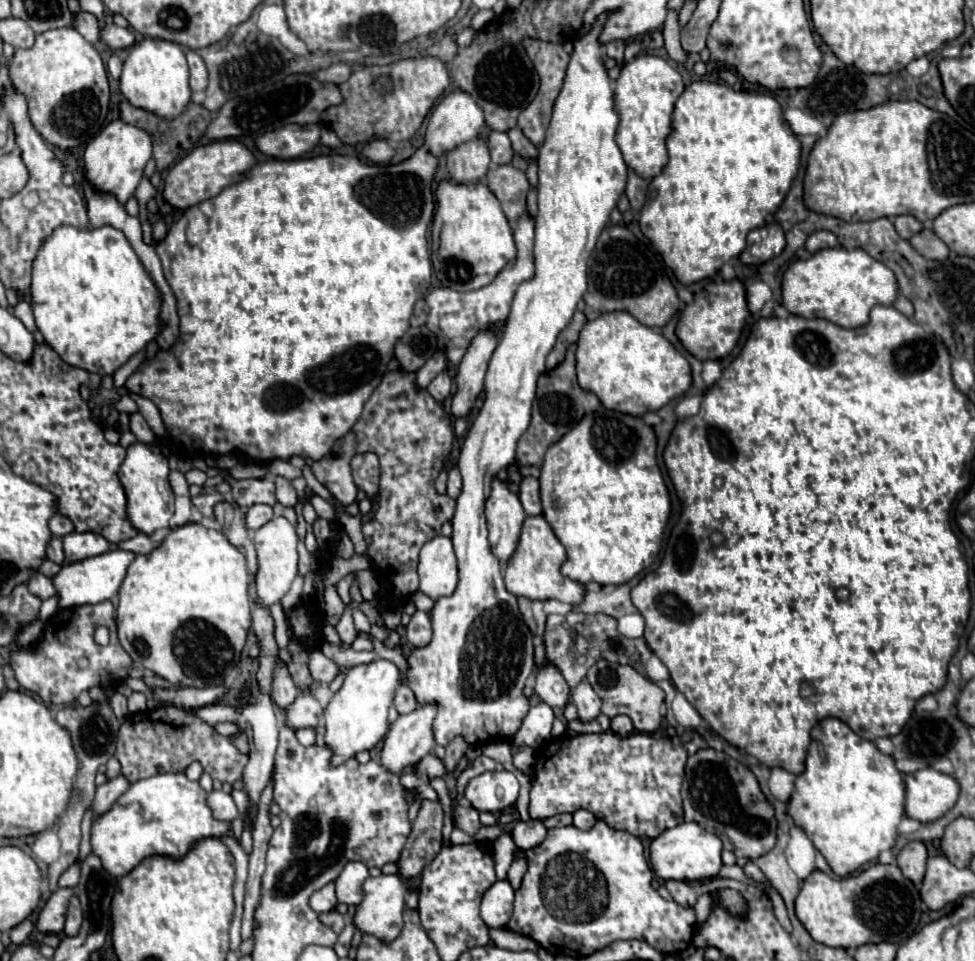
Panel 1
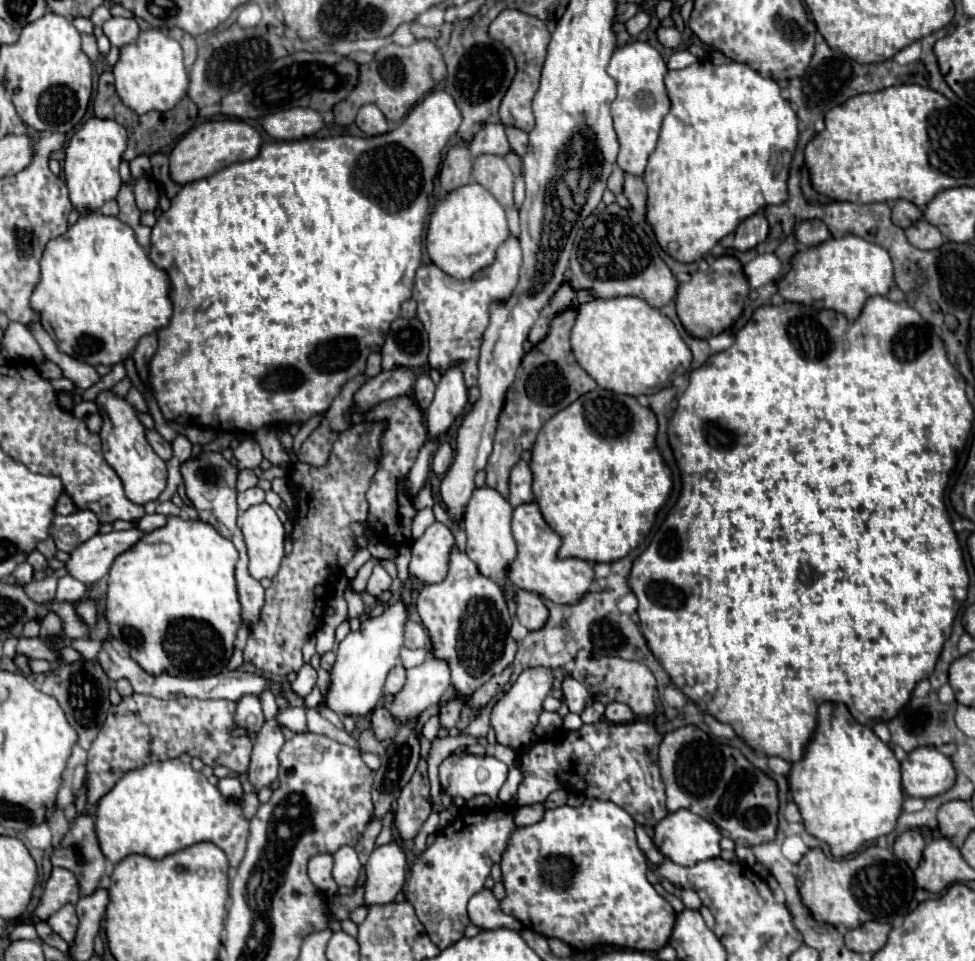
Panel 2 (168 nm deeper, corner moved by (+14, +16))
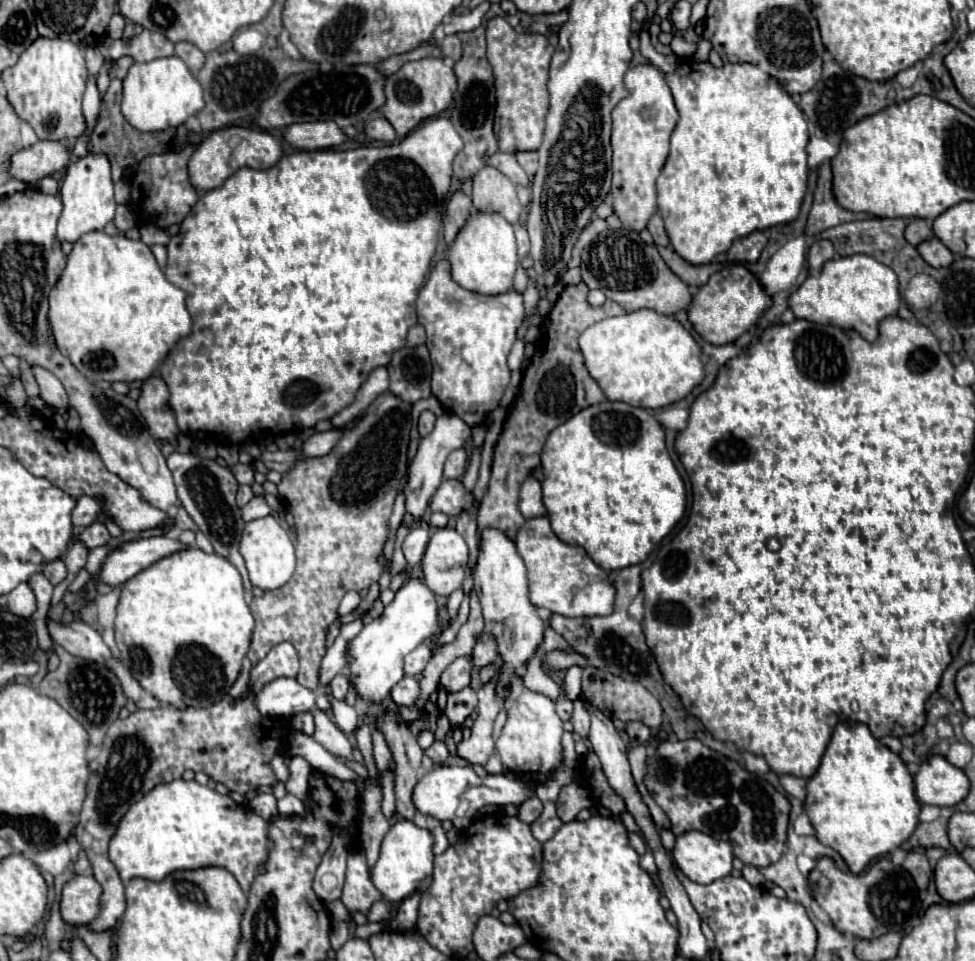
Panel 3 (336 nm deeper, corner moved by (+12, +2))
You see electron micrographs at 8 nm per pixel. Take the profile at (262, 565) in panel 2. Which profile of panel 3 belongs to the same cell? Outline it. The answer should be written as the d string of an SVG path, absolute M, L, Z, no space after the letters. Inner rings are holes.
M271 514L245 524L245 532L241 538L241 554L245 558L251 584L261 590L275 590L275 588L283 586L295 570L293 542L287 536L287 532L281 528L279 520Z

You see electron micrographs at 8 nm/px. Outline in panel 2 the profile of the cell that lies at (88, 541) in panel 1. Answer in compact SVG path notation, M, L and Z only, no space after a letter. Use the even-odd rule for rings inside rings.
M77 510L69 516L55 516L51 522L51 536L61 552L71 554L71 550L75 550L79 544L87 542L89 538L93 538L99 532L99 524L101 524L99 518L91 510ZM63 526L69 526L71 532L75 534L75 540L69 544L59 538L59 530Z

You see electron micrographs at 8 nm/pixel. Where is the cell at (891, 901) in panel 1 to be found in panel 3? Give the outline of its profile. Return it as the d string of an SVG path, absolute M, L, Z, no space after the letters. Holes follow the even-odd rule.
M819 858L807 880L813 898L831 916L831 922L839 932L871 940L887 932L907 934L919 924L921 902L917 896L917 886L905 868L895 866L887 858L877 860L863 874L845 874L831 858Z

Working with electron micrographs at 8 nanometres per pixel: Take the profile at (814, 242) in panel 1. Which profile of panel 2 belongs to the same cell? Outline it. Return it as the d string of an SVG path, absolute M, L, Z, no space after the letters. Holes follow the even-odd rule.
M805 220L797 226L795 236L803 246L817 246L817 244L825 242L831 234L821 220Z

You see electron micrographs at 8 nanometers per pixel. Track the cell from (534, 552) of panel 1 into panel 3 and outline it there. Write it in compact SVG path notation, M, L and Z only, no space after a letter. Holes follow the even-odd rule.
M547 516L527 520L515 536L515 548L527 568L529 600L533 606L543 606L567 618L611 614L615 590L607 582L607 572L599 568L583 548L561 542L553 534Z

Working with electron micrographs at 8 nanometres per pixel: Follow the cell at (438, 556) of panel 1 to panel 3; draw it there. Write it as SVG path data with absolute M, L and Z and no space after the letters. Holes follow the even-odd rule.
M439 528L431 536L423 566L423 582L437 596L449 596L463 584L469 550L455 528Z

